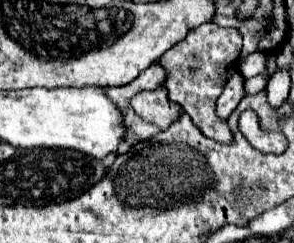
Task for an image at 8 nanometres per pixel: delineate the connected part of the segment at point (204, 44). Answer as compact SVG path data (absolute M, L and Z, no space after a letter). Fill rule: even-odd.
M203 23L197 29L193 29L181 43L173 45L163 57L161 63L165 69L169 69L169 81L167 91L169 99L179 103L191 117L191 121L199 127L199 131L215 139L219 143L227 143L231 139L231 131L227 127L227 121L217 117L215 105L217 97L223 93L225 81L237 71L239 55L243 47L243 35L235 27L219 27L217 23Z

